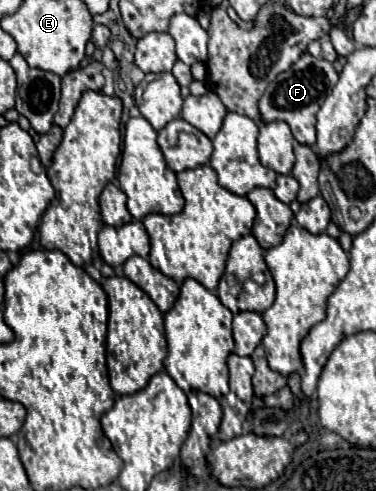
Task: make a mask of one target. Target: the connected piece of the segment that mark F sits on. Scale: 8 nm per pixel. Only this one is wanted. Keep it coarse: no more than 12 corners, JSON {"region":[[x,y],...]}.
{"region":[[309,52],[269,84],[265,122],[315,144],[315,114],[339,74]]}

